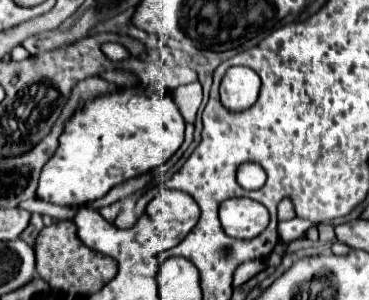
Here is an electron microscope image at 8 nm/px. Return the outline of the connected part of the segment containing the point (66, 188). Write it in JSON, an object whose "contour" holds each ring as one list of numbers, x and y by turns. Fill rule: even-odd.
{"contour":[[124,88,114,94,94,98,68,120,60,136,60,146,56,154,42,168,36,196,40,200,58,206,70,206,70,208,86,206,88,202,102,198,110,188,134,176,140,176,152,168,158,168,180,148,182,142,184,142,184,120,170,96,162,94,154,96,154,94,144,94,142,90,136,88]]}

